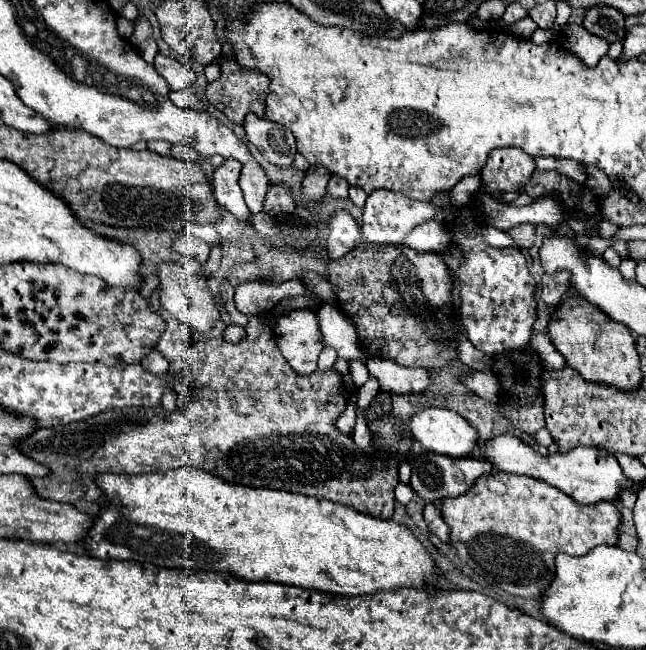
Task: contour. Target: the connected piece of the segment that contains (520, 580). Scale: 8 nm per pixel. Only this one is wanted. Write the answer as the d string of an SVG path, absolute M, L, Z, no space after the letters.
M491 472L475 480L475 484L457 498L441 498L441 514L451 530L449 544L457 550L457 558L469 564L479 576L485 574L487 582L493 582L511 596L539 598L539 594L553 580L553 560L559 552L569 556L583 556L595 546L617 542L619 512L611 502L577 504L561 490L533 478L509 476L505 472Z

